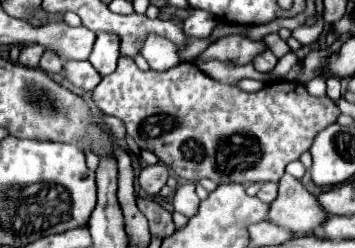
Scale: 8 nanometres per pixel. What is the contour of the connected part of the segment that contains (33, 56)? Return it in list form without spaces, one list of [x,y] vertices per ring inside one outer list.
[[[22,46],[18,62],[20,62],[20,64],[24,64],[24,66],[28,66],[28,68],[36,68],[36,66],[38,66],[38,62],[40,62],[42,52],[44,52],[44,48],[42,48],[42,46]]]

